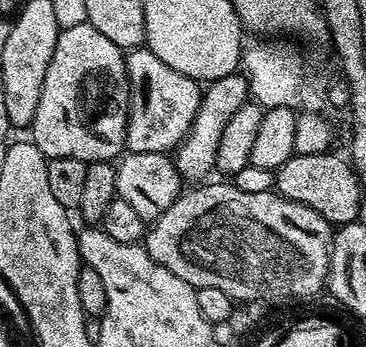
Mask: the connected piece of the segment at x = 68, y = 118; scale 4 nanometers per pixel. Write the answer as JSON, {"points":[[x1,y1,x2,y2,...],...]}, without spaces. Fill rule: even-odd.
{"points":[[90,22,75,24,75,28,61,30,57,35,55,52,51,52,51,64,47,64,47,76,43,76,43,92,39,96,39,108,35,108,35,116,31,127,31,141,37,145,45,154,46,159,50,158,74,158,83,163,90,162,113,162,122,157,126,149,125,138,129,134,129,77,125,71,125,54,99,28,95,28]]}

